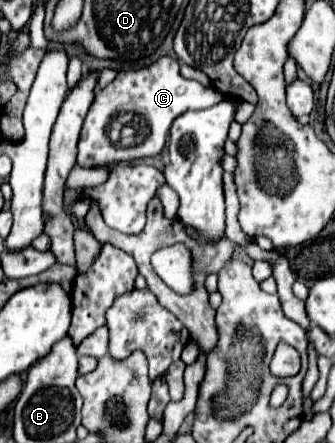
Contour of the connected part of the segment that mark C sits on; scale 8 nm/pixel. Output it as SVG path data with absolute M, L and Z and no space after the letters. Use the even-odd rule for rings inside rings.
M162 56L150 66L120 70L118 76L108 86L96 92L96 100L88 110L88 116L80 132L80 142L78 142L78 166L96 168L96 166L106 166L106 164L134 162L140 158L158 156L168 140L172 122L180 114L188 110L210 108L218 104L220 100L222 100L222 94L216 92L214 88L206 88L196 80L186 80L180 74L178 60L174 60L172 56ZM118 112L138 112L138 115L142 115L150 126L150 136L138 146L130 146L130 148L112 146L106 126L110 124L110 118L116 116Z

